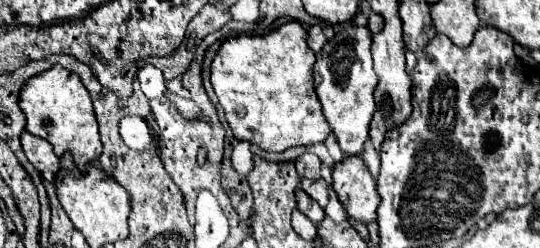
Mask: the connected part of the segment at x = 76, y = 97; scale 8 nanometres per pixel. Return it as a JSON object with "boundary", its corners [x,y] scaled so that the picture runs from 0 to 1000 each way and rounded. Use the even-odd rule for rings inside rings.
{"boundary":[[[98,262],[94,278],[80,286],[72,302],[61,302],[39,351],[35,431],[50,472],[46,520],[54,536],[91,569],[98,585],[98,609],[106,633],[113,633],[120,609],[128,609],[146,681],[157,673],[161,657],[183,641],[187,560],[183,560],[180,480],[176,480],[172,431],[169,431],[169,383],[135,286],[128,286],[113,262]]]}

